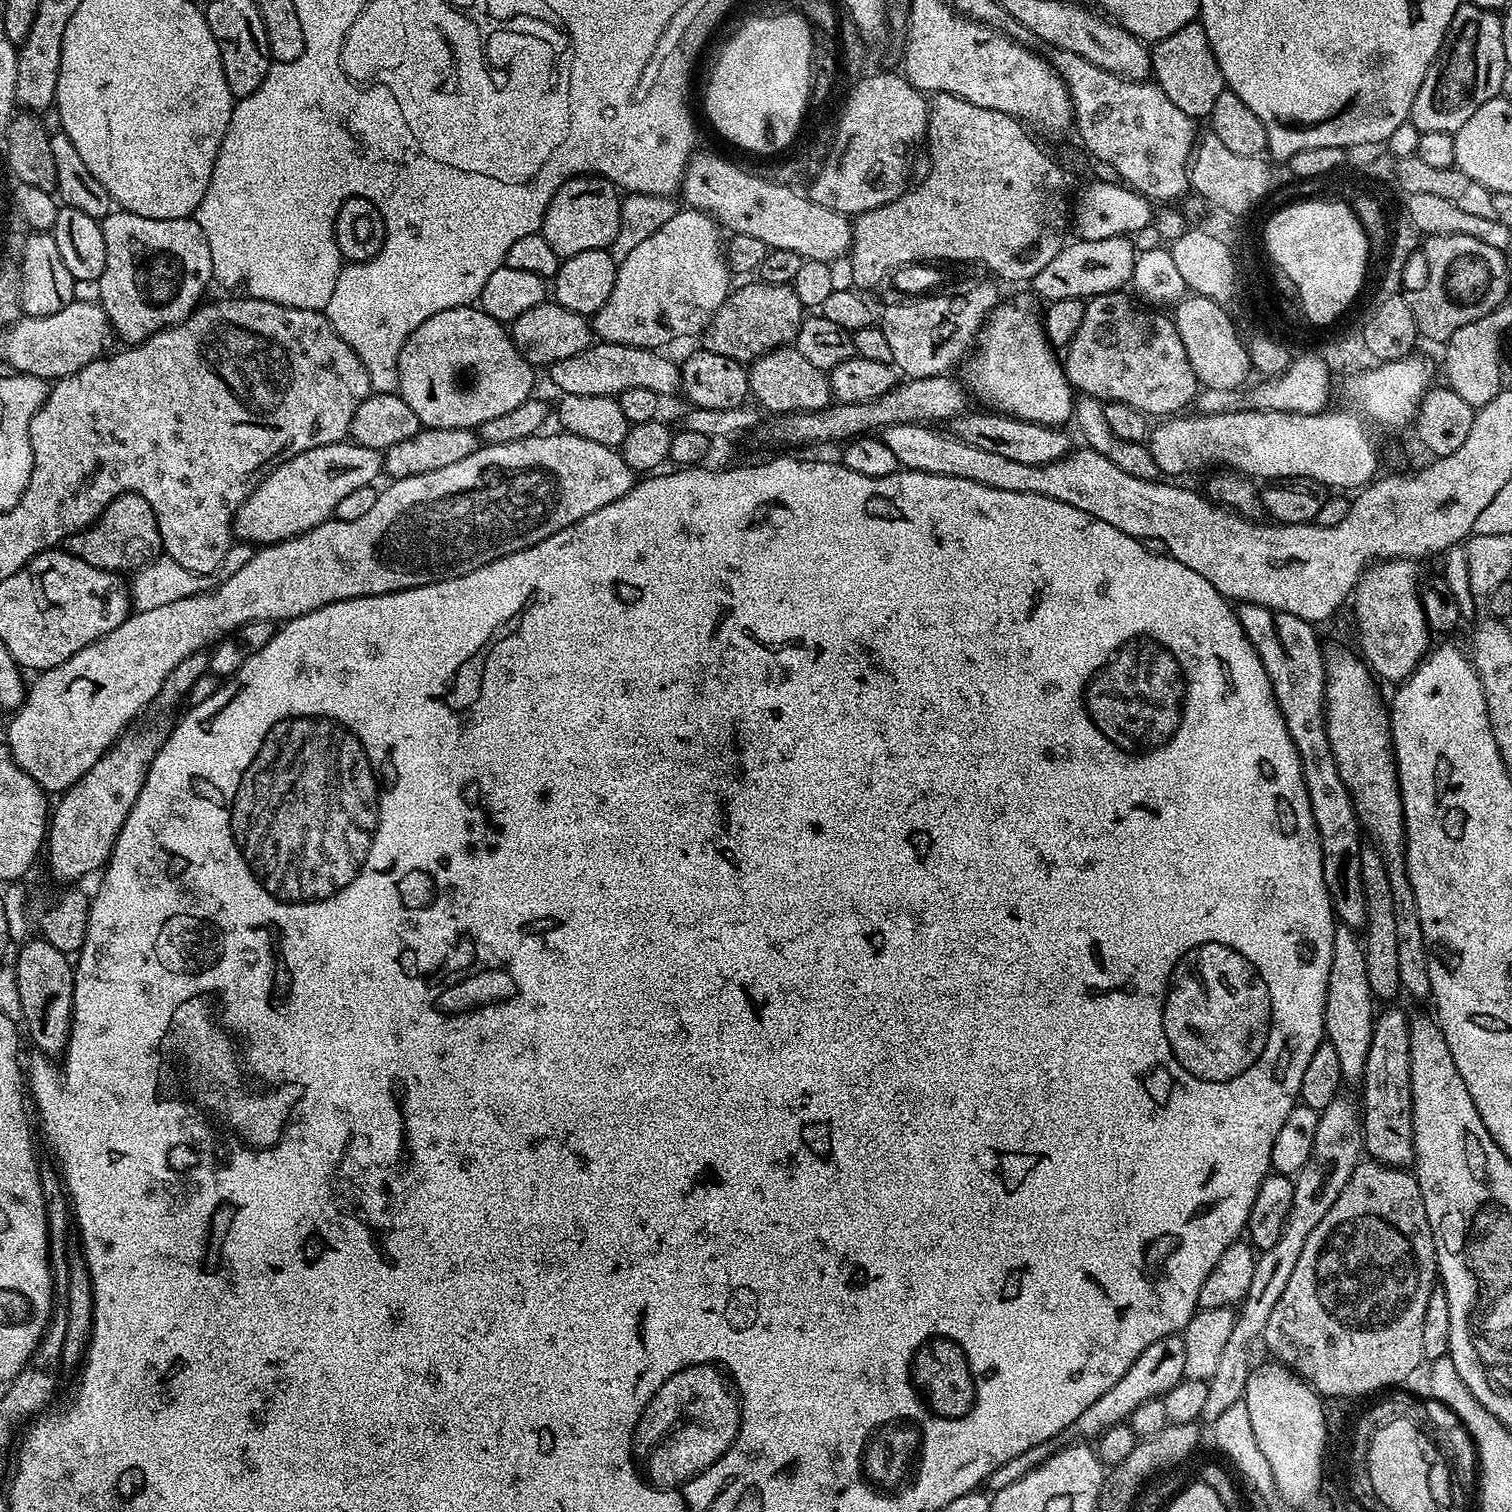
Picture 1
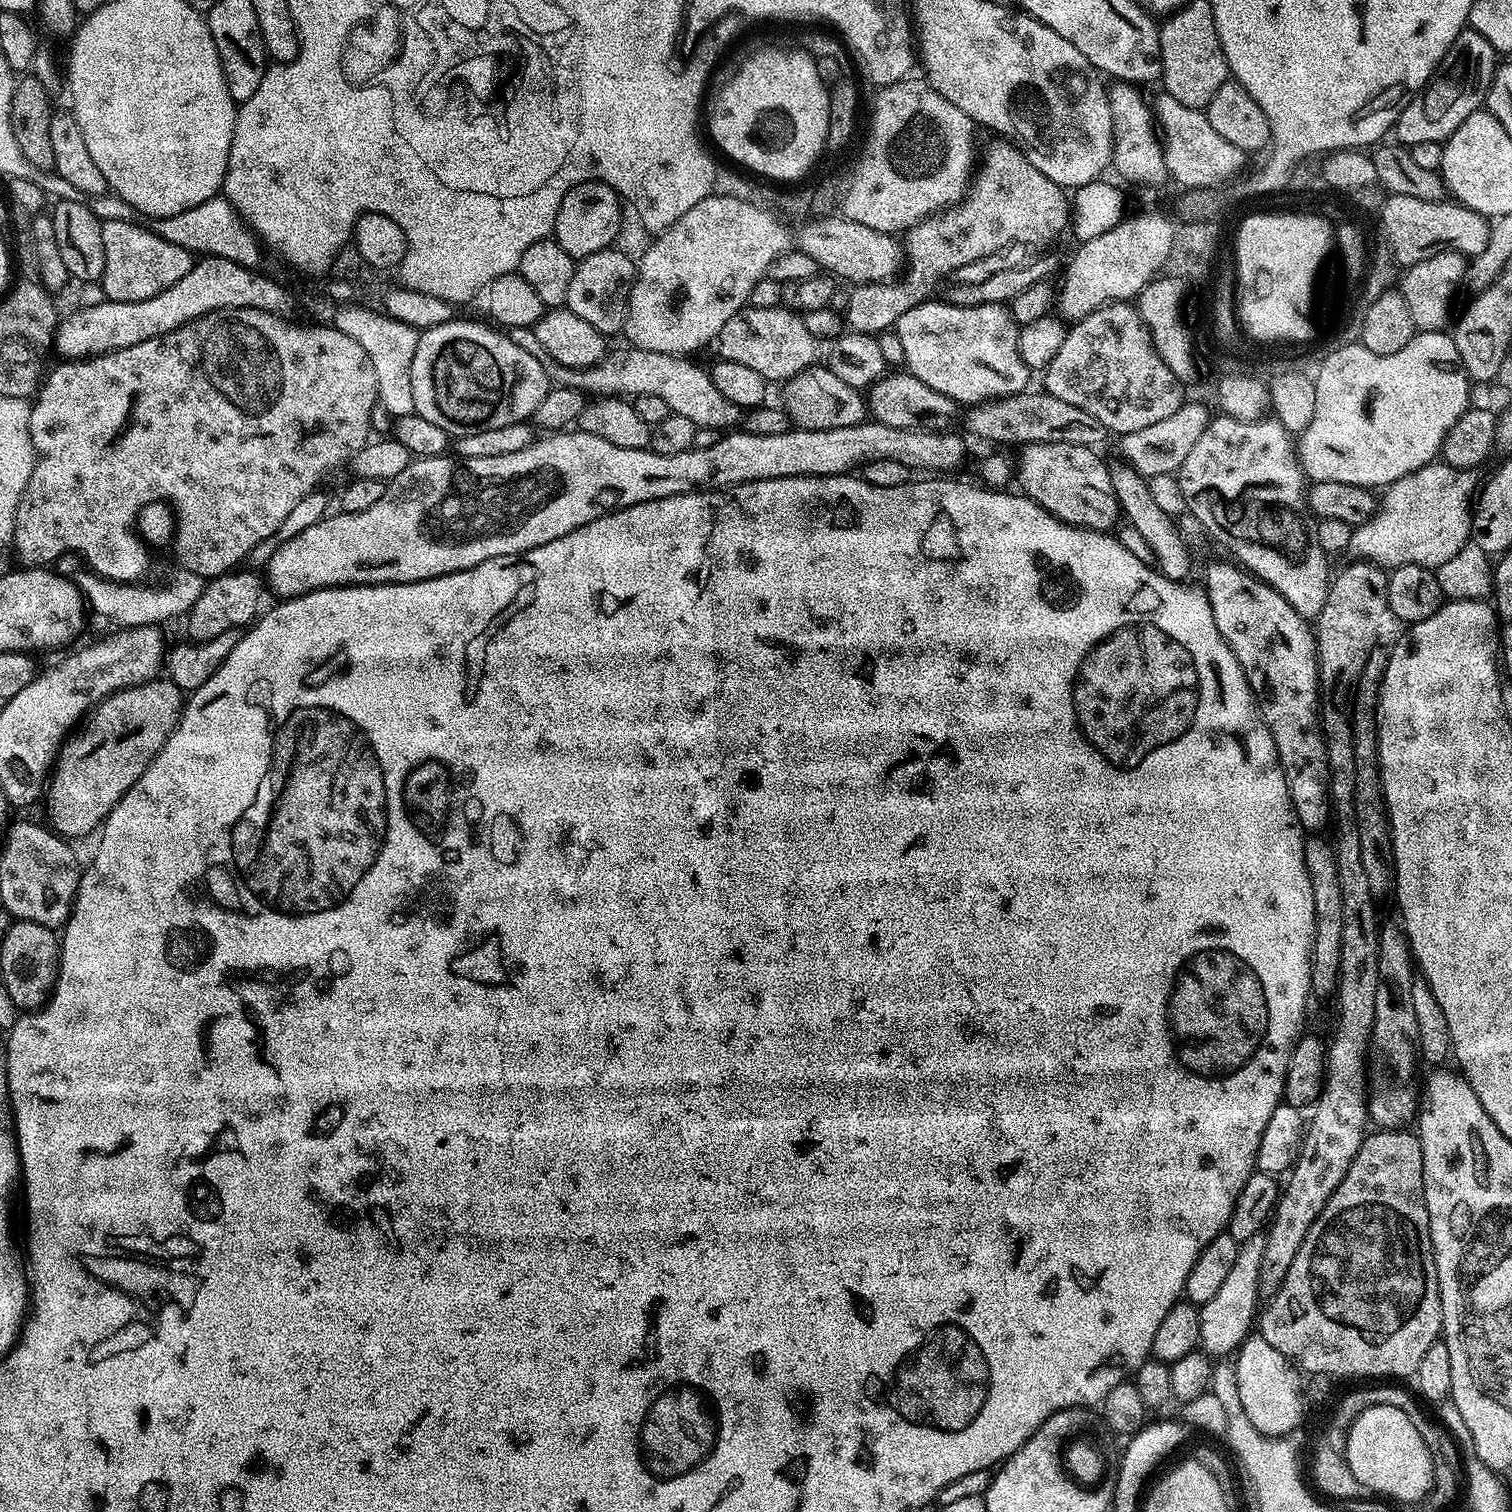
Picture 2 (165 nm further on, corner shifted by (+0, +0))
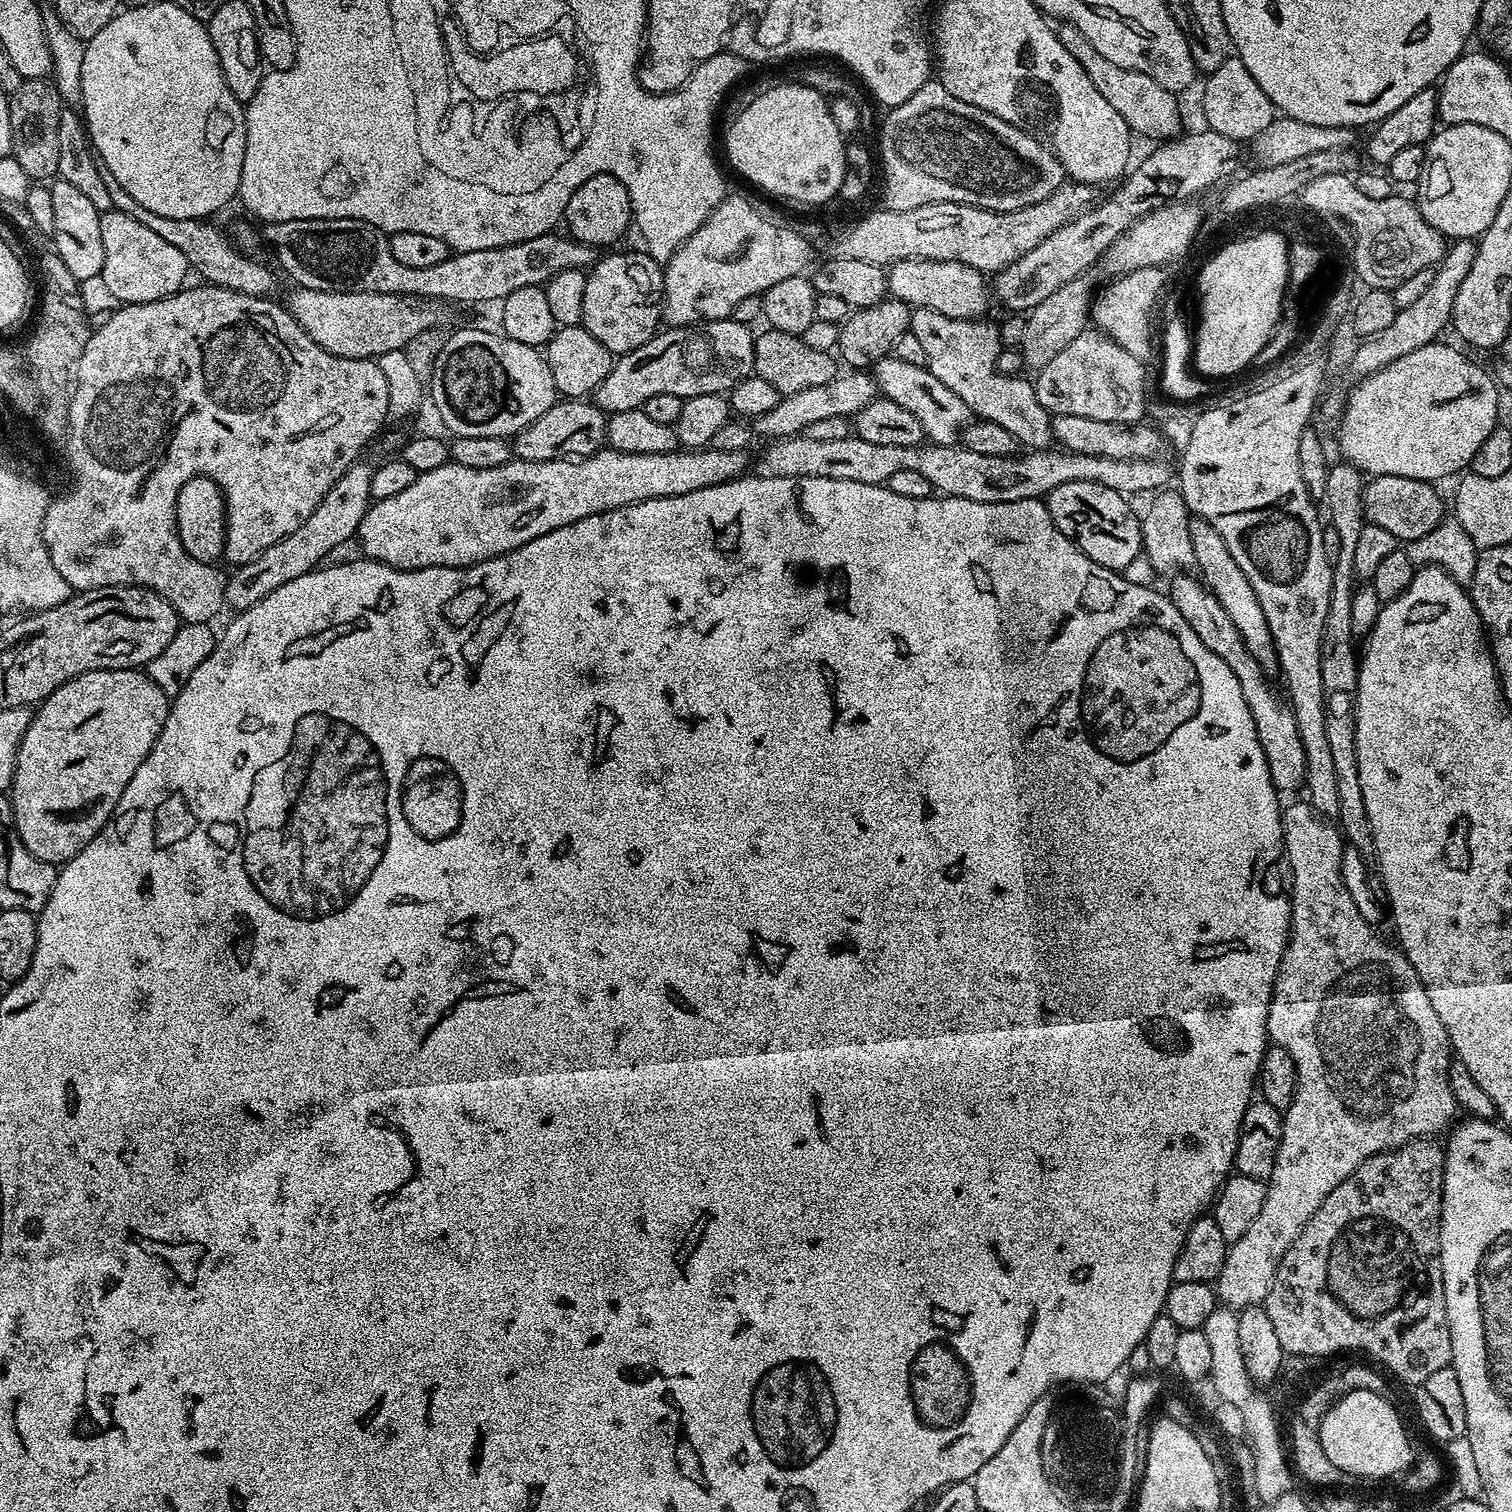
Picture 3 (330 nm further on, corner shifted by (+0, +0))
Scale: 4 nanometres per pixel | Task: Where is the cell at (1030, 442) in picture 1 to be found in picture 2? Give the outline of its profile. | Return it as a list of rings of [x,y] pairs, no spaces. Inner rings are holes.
[[[1046,442],[1045,444],[1029,444],[1023,449],[1024,454],[1018,458],[1018,480],[1023,495],[1038,506],[1042,506],[1051,516],[1057,516],[1064,524],[1072,524],[1075,528],[1089,528],[1092,532],[1111,533],[1116,519],[1122,513],[1118,506],[1118,498],[1114,494],[1114,486],[1110,486],[1109,465],[1099,456],[1096,448],[1086,446],[1070,446],[1070,442]]]

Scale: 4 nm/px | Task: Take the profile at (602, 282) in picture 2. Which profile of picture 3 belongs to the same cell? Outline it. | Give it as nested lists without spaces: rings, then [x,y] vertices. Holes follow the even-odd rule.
[[[639,250],[639,252],[612,252],[609,256],[601,255],[596,263],[587,269],[587,273],[586,295],[582,301],[582,326],[587,332],[594,334],[594,338],[598,338],[598,342],[602,342],[602,346],[606,346],[608,352],[623,354],[630,350],[638,350],[638,346],[642,346],[648,339],[656,335],[662,324],[662,301],[664,299],[664,269],[658,261],[648,256],[644,250]]]

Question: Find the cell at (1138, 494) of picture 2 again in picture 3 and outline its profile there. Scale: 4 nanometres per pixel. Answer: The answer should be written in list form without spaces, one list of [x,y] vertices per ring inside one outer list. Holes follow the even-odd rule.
[[[1199,579],[1176,580],[1169,588],[1166,588],[1166,592],[1174,602],[1178,614],[1182,614],[1182,618],[1186,618],[1190,630],[1194,630],[1194,634],[1198,634],[1198,638],[1202,638],[1206,650],[1214,650],[1214,654],[1218,654],[1218,658],[1222,658],[1226,662],[1226,666],[1230,666],[1230,670],[1234,670],[1234,678],[1238,678],[1238,686],[1242,686],[1242,698],[1246,698],[1246,706],[1250,706],[1250,718],[1254,718],[1254,726],[1258,730],[1258,742],[1262,742],[1262,750],[1266,754],[1266,766],[1270,770],[1272,785],[1276,787],[1277,793],[1292,792],[1296,787],[1299,789],[1303,785],[1306,774],[1306,754],[1302,748],[1302,738],[1298,738],[1298,726],[1294,722],[1294,714],[1287,699],[1280,697],[1279,700],[1268,689],[1268,684],[1264,681],[1265,673],[1262,671],[1260,663],[1250,654],[1250,650],[1246,650],[1246,646],[1242,642],[1242,634],[1238,634],[1234,622],[1230,622],[1226,610],[1222,610],[1222,606],[1218,602],[1218,598],[1214,598]]]

